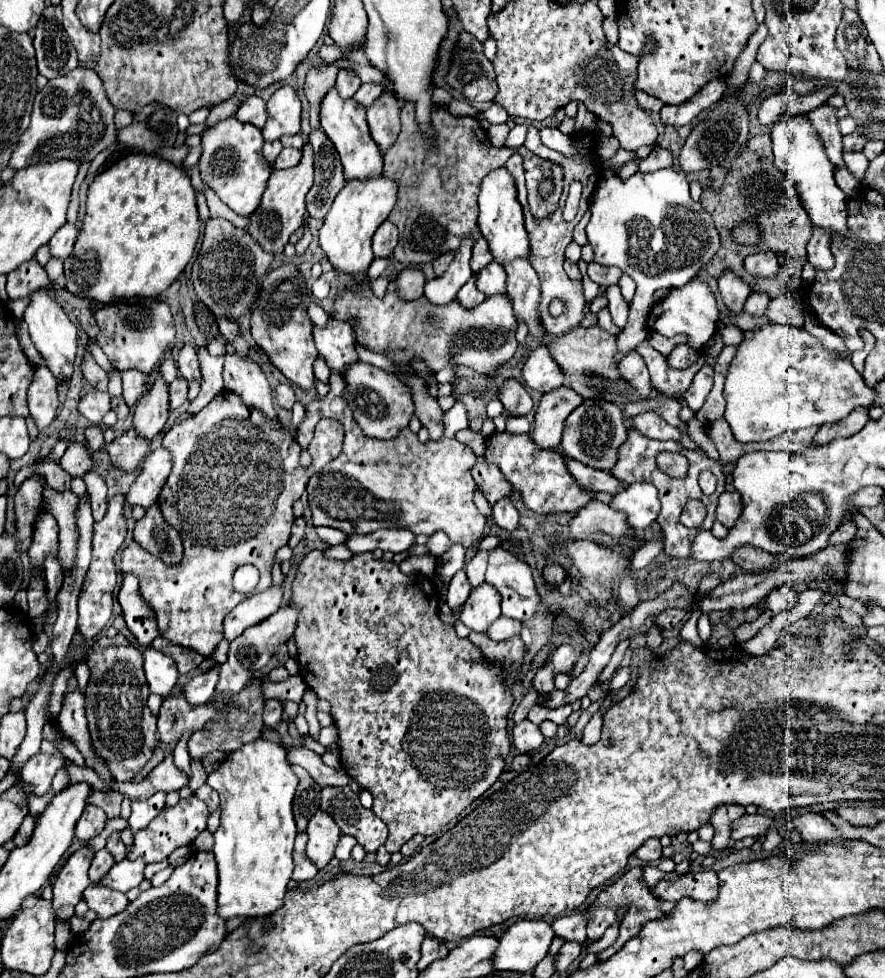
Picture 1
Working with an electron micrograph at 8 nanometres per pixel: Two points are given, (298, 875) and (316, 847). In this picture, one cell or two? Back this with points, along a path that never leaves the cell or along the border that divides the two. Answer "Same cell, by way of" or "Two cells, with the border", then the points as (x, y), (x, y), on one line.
Two cells, with the border (305, 832), (308, 835), (305, 853), (307, 854), (307, 857), (309, 857), (309, 859), (318, 867), (318, 870)

